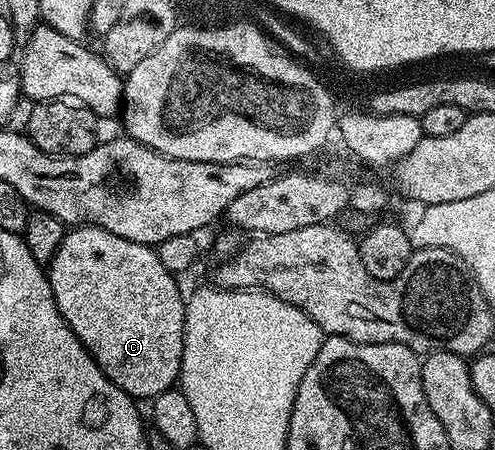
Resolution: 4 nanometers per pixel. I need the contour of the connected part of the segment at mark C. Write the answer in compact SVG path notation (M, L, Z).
M80 225L63 232L62 242L58 244L54 252L54 258L48 263L48 276L59 315L65 319L68 327L72 327L72 331L78 336L80 343L84 343L84 347L90 352L92 359L100 367L100 371L104 371L108 380L116 383L116 387L120 387L129 397L135 399L141 399L141 397L153 399L159 397L164 391L175 388L182 372L186 303L184 293L178 290L179 278L170 273L168 267L164 267L164 263L160 263L157 248L132 243L128 239L120 239L120 235L112 235L112 231L104 231L95 225Z

